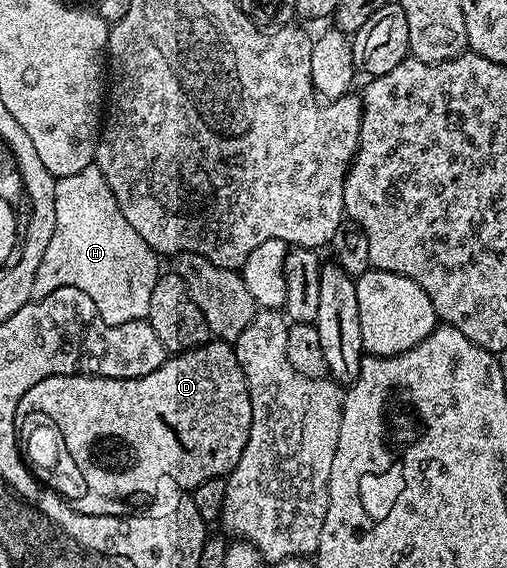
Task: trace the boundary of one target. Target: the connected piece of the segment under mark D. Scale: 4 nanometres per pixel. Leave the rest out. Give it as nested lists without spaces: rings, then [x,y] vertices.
[[[211,338],[197,348],[170,355],[163,362],[163,366],[159,366],[159,370],[155,370],[143,378],[135,378],[134,380],[116,380],[102,376],[52,376],[51,378],[43,378],[43,382],[35,382],[35,386],[31,386],[31,390],[27,390],[27,394],[23,394],[21,408],[29,406],[36,406],[53,416],[53,420],[57,421],[60,427],[60,432],[64,433],[64,441],[67,442],[69,455],[73,461],[76,461],[76,464],[81,464],[81,471],[85,472],[85,479],[88,480],[89,484],[93,484],[93,488],[97,488],[97,492],[109,496],[117,496],[117,492],[133,492],[133,488],[145,488],[145,484],[149,484],[151,476],[158,476],[161,472],[166,472],[167,478],[176,487],[178,484],[179,487],[186,488],[186,490],[195,489],[208,480],[228,477],[243,454],[243,446],[247,446],[247,438],[251,430],[251,398],[247,390],[245,375],[239,366],[236,347],[232,343],[216,338]]]

